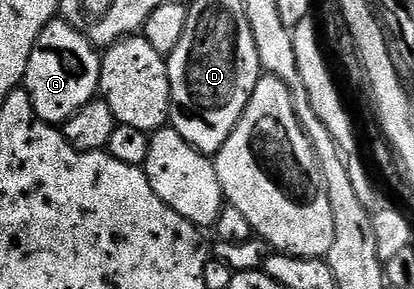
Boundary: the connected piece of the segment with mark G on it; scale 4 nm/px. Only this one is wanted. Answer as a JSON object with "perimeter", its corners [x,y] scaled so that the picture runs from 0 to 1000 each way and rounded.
{"perimeter":[[[152,59],[121,69],[82,142],[53,291],[92,408],[128,433],[152,433],[171,398],[188,391],[188,377],[234,339],[242,211],[234,166],[205,121],[188,114],[188,100],[171,93]]]}

